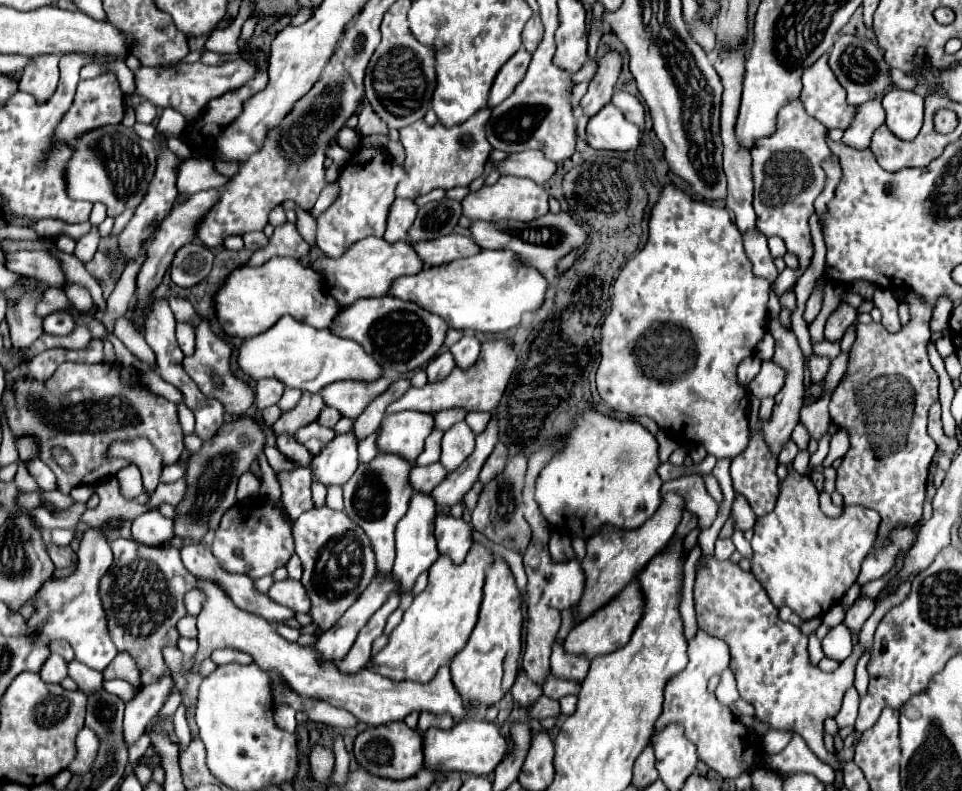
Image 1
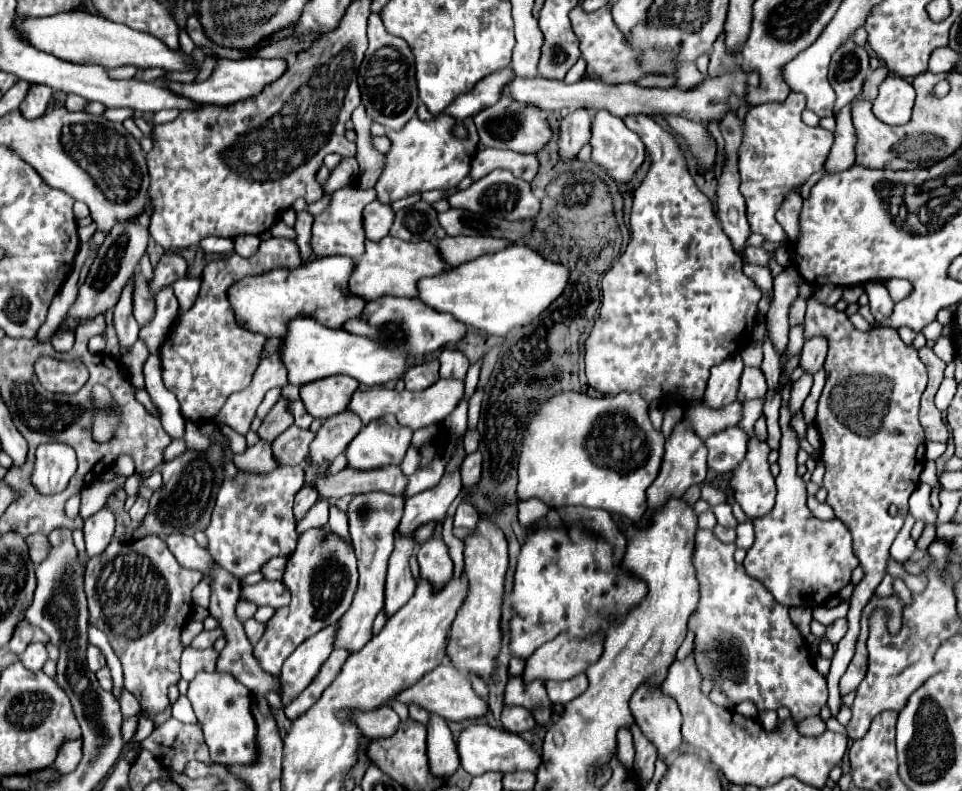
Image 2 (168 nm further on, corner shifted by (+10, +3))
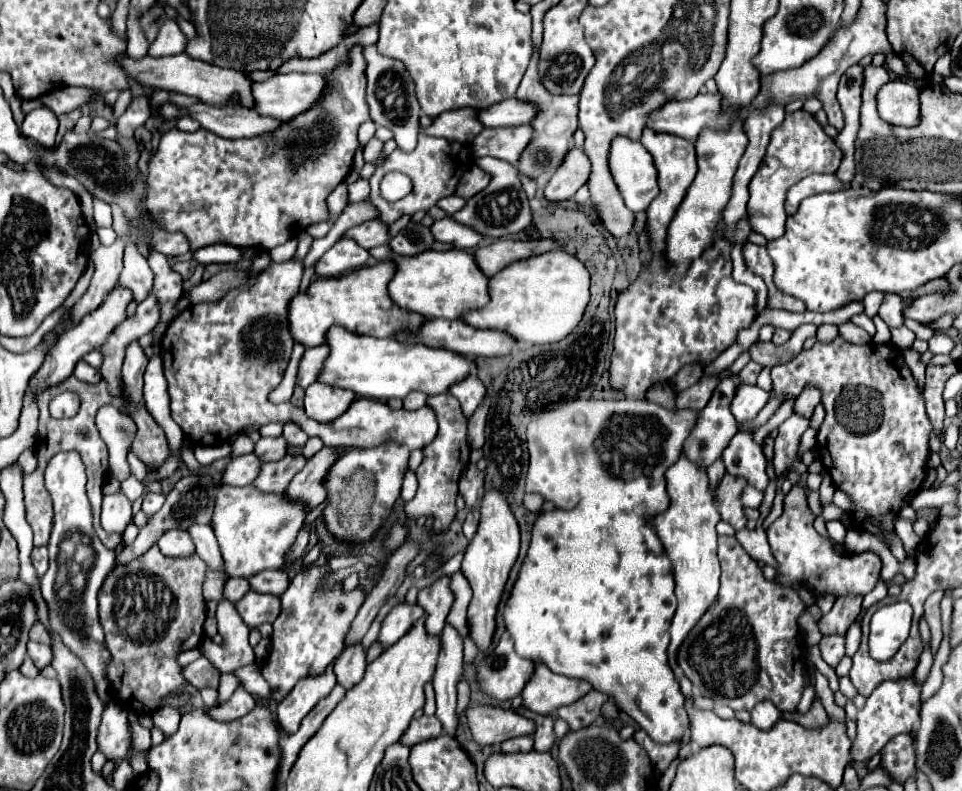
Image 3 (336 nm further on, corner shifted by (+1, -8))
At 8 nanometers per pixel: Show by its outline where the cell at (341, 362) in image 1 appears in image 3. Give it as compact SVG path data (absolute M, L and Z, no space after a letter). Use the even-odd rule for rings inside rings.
M340 326L330 328L326 344L330 346L330 358L324 362L320 382L348 388L366 398L404 398L412 390L420 390L428 396L446 394L450 386L462 382L476 370L476 362L472 358L444 348L430 348L424 344L408 346L396 338L364 336Z

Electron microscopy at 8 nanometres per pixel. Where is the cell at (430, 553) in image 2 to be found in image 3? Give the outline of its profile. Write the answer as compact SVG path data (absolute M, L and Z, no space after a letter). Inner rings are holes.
M444 576L438 582L434 582L432 586L426 586L418 592L416 604L426 612L424 628L430 636L440 636L440 632L446 624L446 616L452 608L454 596L450 592L448 582L450 582L450 578Z

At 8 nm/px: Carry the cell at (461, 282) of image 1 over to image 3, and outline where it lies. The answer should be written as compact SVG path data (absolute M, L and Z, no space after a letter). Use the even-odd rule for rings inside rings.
M558 248L540 256L512 262L502 274L490 278L490 304L464 316L478 328L510 330L518 342L550 344L566 338L582 320L590 300L590 274L582 260Z

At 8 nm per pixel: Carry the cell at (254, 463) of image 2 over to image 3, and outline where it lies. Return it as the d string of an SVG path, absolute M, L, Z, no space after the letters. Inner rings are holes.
M256 454L238 456L238 458L234 458L234 460L230 460L226 464L226 468L222 472L220 484L228 484L228 486L248 486L258 476L258 470L260 470L260 460L256 458Z

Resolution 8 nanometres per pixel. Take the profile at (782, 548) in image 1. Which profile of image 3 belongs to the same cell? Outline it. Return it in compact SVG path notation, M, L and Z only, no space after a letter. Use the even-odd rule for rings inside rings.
M792 486L792 490L784 498L784 514L766 530L772 554L780 562L776 582L786 586L798 582L816 596L826 592L832 592L836 596L868 594L880 578L880 570L882 570L880 556L874 552L838 556L834 552L834 542L830 538L820 536L812 524L814 524L814 514L810 512L806 502L806 490L800 486Z

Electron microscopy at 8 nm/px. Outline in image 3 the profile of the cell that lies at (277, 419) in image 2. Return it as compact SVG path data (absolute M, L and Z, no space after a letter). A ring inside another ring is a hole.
M260 438L254 446L254 454L260 462L276 462L286 456L286 440L280 438Z

